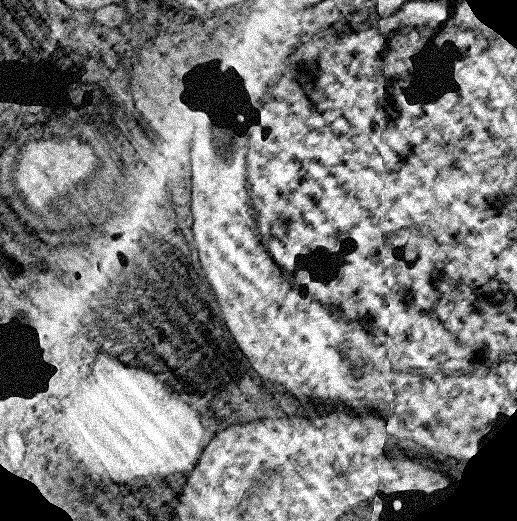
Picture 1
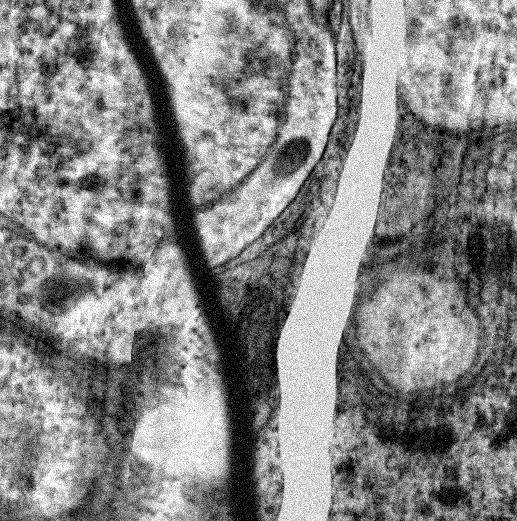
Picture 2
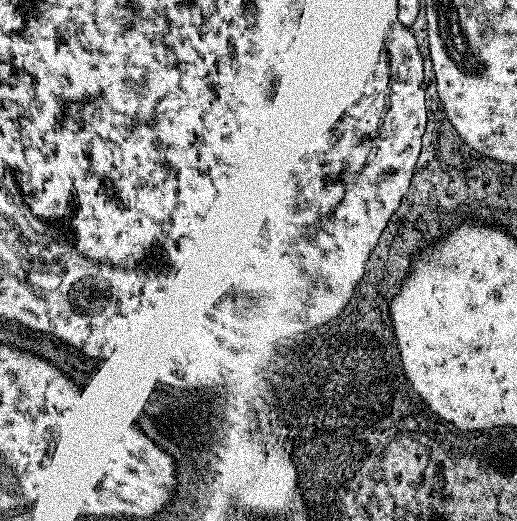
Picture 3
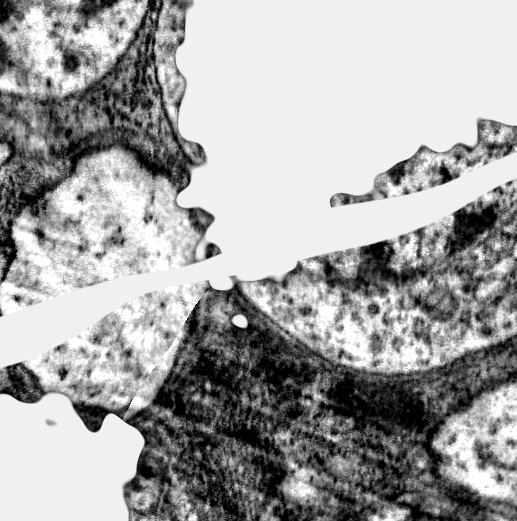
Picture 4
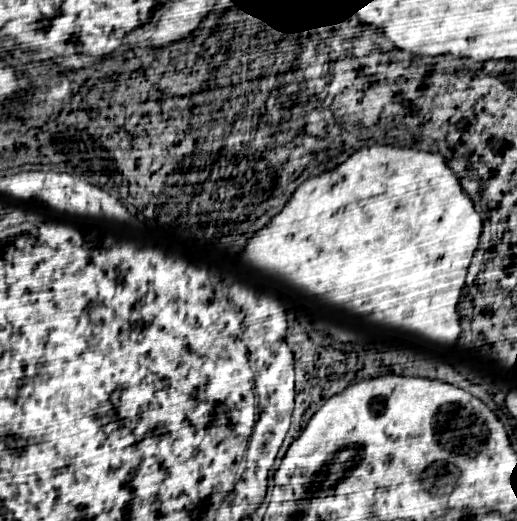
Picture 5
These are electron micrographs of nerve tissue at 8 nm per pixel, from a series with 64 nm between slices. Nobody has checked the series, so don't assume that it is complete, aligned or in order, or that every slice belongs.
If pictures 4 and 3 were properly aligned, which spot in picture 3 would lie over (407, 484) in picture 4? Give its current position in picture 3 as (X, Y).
(177, 508)

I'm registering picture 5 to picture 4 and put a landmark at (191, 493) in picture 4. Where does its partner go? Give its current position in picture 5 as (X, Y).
(292, 88)

